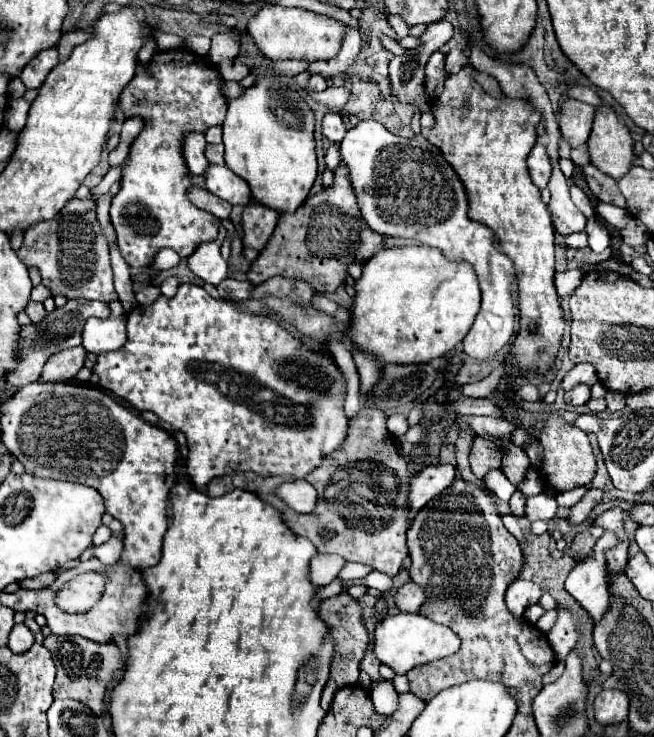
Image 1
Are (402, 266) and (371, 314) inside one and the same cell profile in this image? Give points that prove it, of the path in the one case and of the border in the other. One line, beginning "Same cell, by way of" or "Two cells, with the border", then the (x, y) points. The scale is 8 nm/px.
Same cell, by way of (374, 316)

